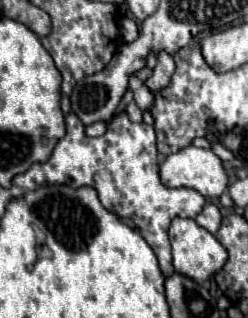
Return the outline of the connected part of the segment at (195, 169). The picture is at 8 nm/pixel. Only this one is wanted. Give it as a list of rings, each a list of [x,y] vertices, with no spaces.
[[[192,144],[162,160],[160,178],[170,188],[194,188],[204,198],[218,198],[230,182],[224,162],[212,150]]]

